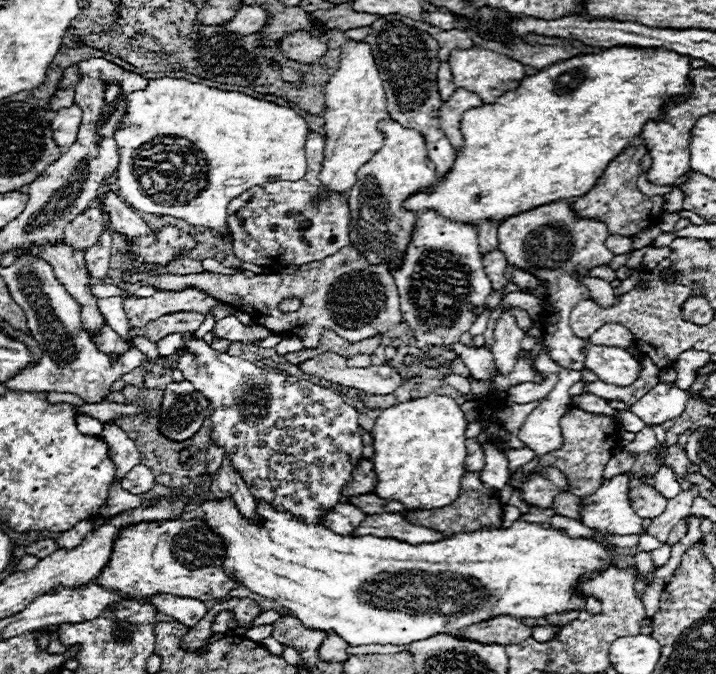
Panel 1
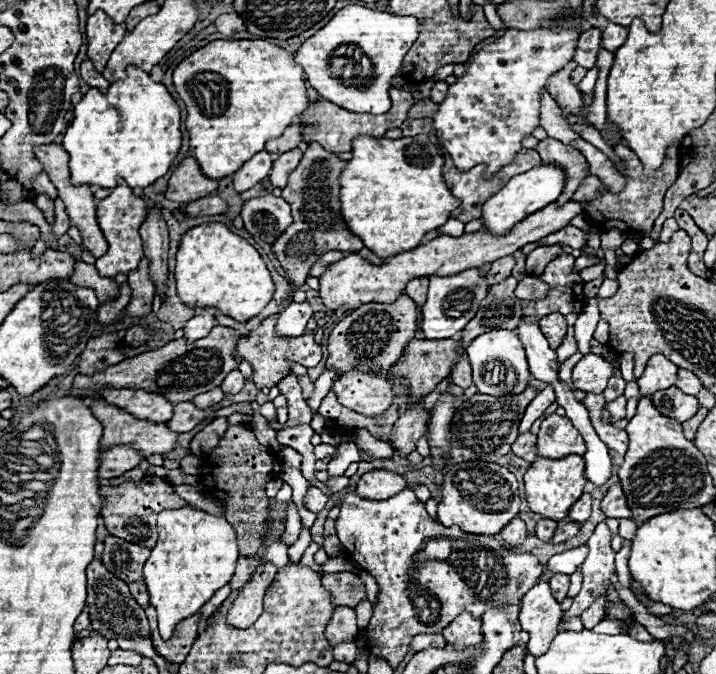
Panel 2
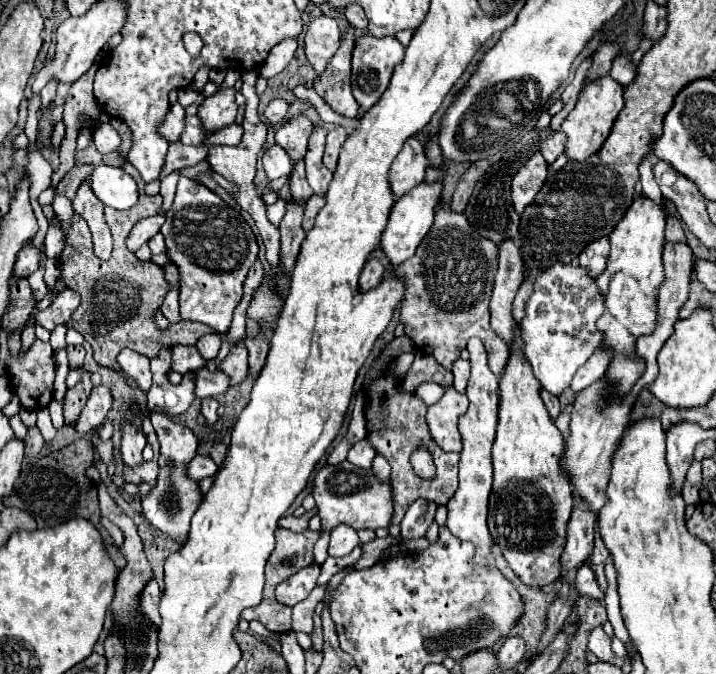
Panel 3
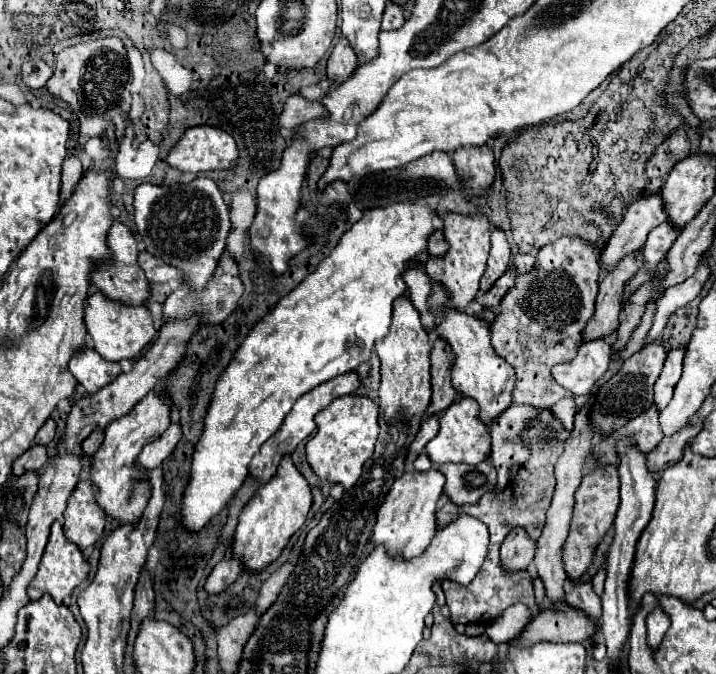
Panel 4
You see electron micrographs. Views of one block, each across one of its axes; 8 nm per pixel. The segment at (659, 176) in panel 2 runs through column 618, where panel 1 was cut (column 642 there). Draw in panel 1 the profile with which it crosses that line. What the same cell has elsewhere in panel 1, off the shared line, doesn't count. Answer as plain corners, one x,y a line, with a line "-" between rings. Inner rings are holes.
644,144
624,150
624,154
620,154
620,158
614,158
608,164
604,178
600,178
600,182
588,194
584,194
576,202
572,202
572,210
580,218
594,218
594,220
604,222
608,226
610,234
620,234
620,236
634,236
640,230
654,226
662,214
664,198
662,196
646,196
636,186
636,180
642,172
640,160
646,152
648,152
648,148

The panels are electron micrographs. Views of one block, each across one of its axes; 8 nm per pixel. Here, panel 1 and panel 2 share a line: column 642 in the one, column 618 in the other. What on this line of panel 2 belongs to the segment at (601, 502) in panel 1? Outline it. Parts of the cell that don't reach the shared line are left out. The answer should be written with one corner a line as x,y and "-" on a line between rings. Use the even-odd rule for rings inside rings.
620,518
618,534
620,534
624,540
632,540
632,538
634,538
634,530
638,530
638,526
636,526
634,522
630,522
628,518

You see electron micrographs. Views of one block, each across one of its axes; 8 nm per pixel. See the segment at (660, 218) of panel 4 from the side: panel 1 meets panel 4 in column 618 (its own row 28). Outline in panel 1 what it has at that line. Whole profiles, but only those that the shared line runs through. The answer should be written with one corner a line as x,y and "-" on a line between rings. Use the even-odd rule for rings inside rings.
242,6
232,20
224,22
224,28
232,34
248,36
254,32
260,32
266,18
268,18
268,14
260,6

